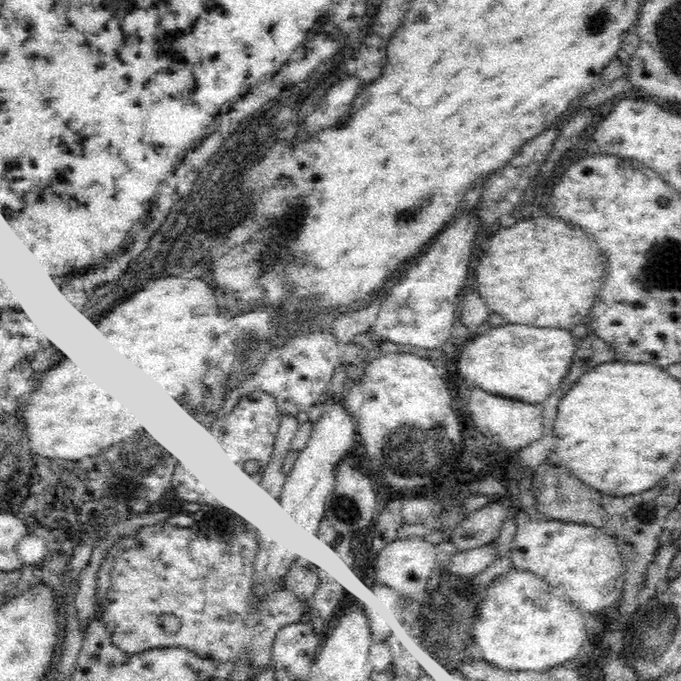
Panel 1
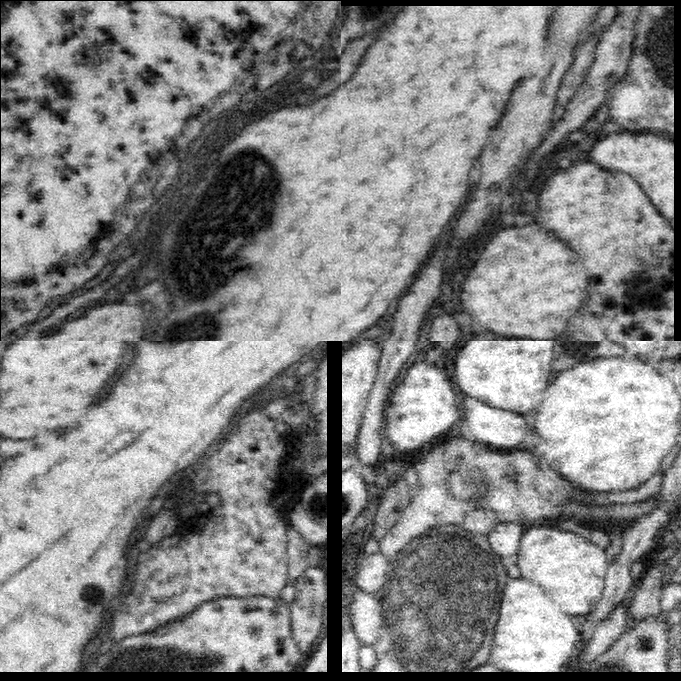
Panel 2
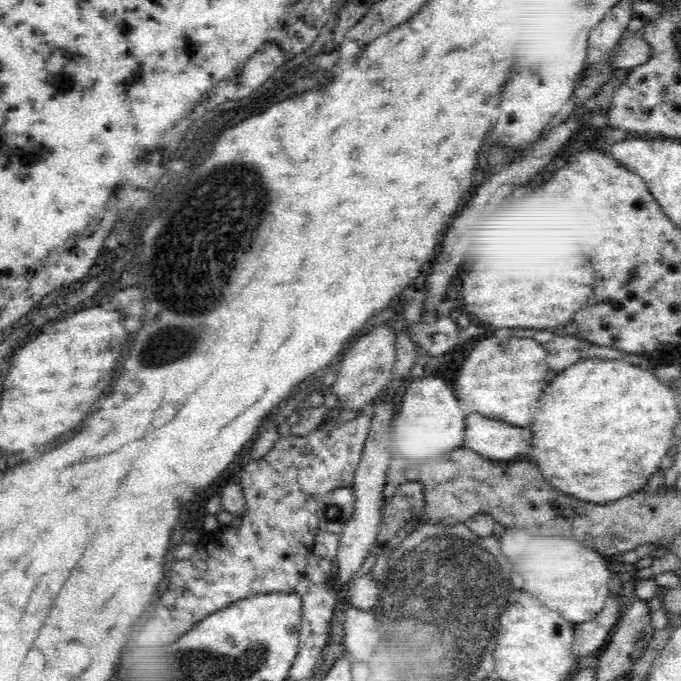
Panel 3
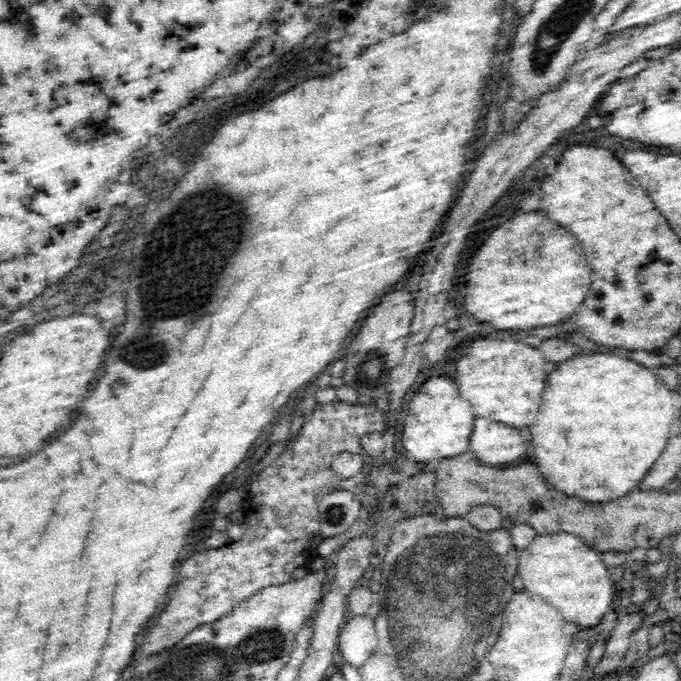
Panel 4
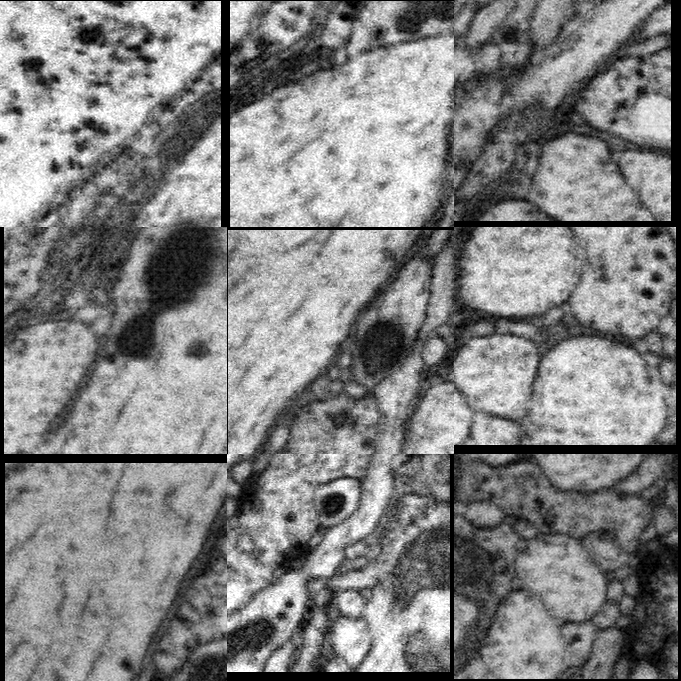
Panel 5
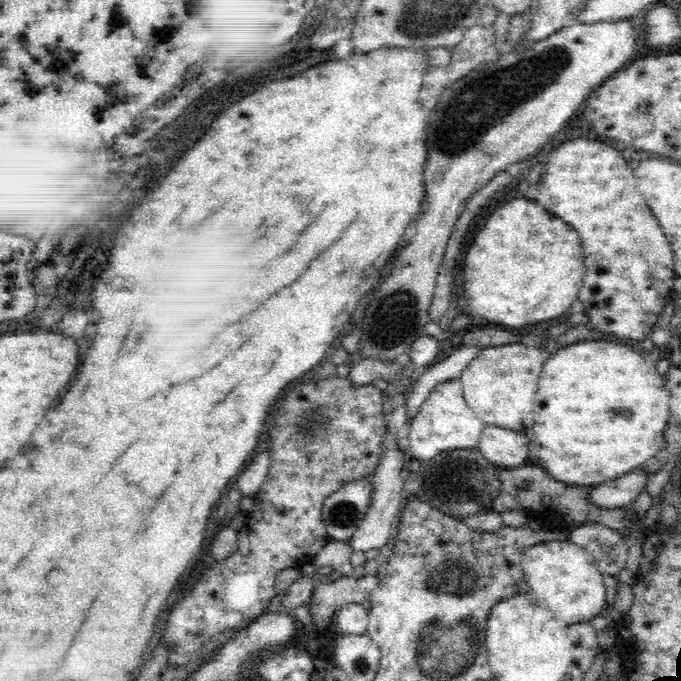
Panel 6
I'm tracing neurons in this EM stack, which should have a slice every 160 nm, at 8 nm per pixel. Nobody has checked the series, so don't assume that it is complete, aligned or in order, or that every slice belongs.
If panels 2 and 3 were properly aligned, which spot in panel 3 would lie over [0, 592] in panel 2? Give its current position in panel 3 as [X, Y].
[13, 601]

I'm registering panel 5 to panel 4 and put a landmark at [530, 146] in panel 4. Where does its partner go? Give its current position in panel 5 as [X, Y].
[520, 140]

